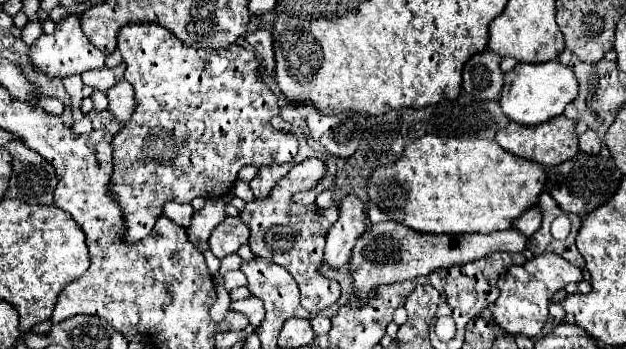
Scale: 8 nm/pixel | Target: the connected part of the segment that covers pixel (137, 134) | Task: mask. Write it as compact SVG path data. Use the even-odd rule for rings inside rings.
M152 22L152 24L126 24L120 34L118 34L118 50L122 54L122 60L126 62L126 80L134 86L134 92L136 92L136 110L132 114L132 118L120 128L120 132L114 136L112 140L112 150L114 150L114 174L112 174L112 180L114 180L114 192L118 194L118 204L122 206L124 210L124 220L126 220L126 242L138 242L142 238L146 238L152 228L154 228L154 222L158 220L160 212L162 212L162 204L164 202L192 202L196 196L204 196L204 198L210 198L210 196L224 196L224 192L230 192L238 172L242 166L264 166L264 164L286 164L290 162L296 152L298 152L298 140L292 136L292 134L286 134L282 130L274 130L272 124L270 124L270 118L272 116L278 116L280 114L280 106L278 106L278 98L276 94L270 94L270 86L258 76L258 58L252 50L240 46L240 44L232 44L232 46L226 46L222 48L220 52L228 58L228 66L222 74L218 76L210 76L210 72L206 72L206 64L210 64L208 60L198 60L198 50L196 48L190 48L190 46L184 46L170 30L162 28L160 24Z

